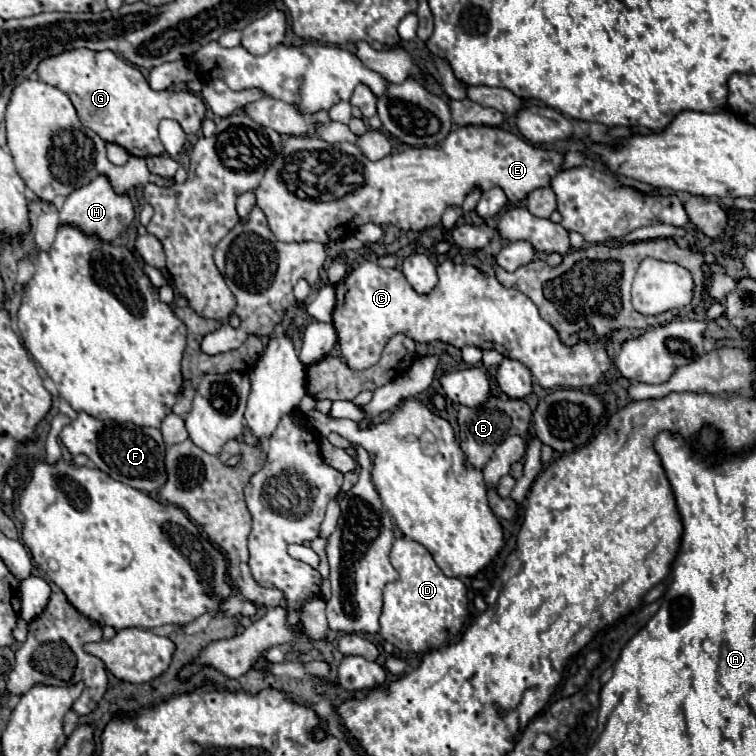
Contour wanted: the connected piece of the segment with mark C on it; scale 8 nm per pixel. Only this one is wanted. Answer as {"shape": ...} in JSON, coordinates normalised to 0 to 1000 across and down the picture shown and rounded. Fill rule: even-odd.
{"shape":[[[598,344],[582,347],[582,349],[577,352],[577,360],[579,360],[579,376],[577,376],[563,392],[548,386],[548,381],[537,373],[534,362],[532,362],[526,354],[503,354],[503,352],[495,349],[495,347],[479,347],[479,349],[474,349],[471,354],[466,354],[466,357],[460,360],[460,365],[458,365],[452,373],[447,373],[447,376],[442,378],[442,384],[444,384],[444,405],[442,405],[442,413],[439,413],[439,431],[442,431],[444,444],[447,444],[447,458],[450,458],[452,474],[458,476],[458,481],[460,481],[466,489],[484,489],[484,487],[495,484],[495,481],[503,476],[503,468],[505,468],[505,460],[511,458],[511,452],[513,452],[521,442],[526,442],[526,439],[534,439],[534,442],[542,444],[548,452],[574,452],[574,450],[582,450],[582,452],[598,455],[598,458],[603,458],[603,460],[614,460],[616,455],[619,455],[619,458],[632,458],[632,460],[638,460],[638,463],[651,463],[651,460],[653,460],[653,463],[661,466],[664,471],[680,474],[680,476],[690,479],[693,484],[698,484],[701,492],[704,492],[704,497],[712,500],[712,505],[714,505],[717,513],[733,513],[733,511],[751,511],[751,513],[783,511],[783,508],[788,508],[791,500],[804,489],[804,468],[802,468],[804,447],[802,447],[799,452],[791,452],[791,455],[772,455],[772,452],[767,452],[767,455],[751,460],[751,458],[746,458],[746,455],[738,450],[735,437],[733,437],[722,423],[717,423],[717,418],[712,415],[712,407],[706,405],[706,399],[698,397],[690,386],[685,386],[685,384],[680,384],[680,381],[667,381],[653,365],[640,362],[638,357],[632,357],[632,354],[627,354],[627,352],[608,352],[608,349],[601,349]]]}

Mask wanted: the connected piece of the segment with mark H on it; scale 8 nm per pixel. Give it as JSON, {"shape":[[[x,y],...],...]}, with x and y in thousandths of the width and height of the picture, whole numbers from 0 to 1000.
{"shape":[[[127,233],[119,243],[98,251],[79,275],[82,296],[101,296],[114,310],[130,310],[140,320],[148,320],[161,304],[167,304],[175,296],[175,291],[177,291],[177,275],[172,259],[151,254],[143,233]]]}

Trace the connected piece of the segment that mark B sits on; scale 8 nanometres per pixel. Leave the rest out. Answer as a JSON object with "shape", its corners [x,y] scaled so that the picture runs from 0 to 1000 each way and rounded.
{"shape":[[[651,526],[632,540],[606,540],[606,563],[608,563],[608,593],[614,598],[616,614],[622,619],[640,619],[648,608],[653,593],[672,579],[675,574],[696,574],[701,563],[701,537],[693,529],[680,526]]]}

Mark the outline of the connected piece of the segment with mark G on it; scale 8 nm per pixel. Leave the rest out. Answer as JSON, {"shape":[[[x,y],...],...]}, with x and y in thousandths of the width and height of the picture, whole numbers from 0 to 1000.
{"shape":[[[98,63],[98,69],[79,69],[56,79],[48,98],[56,108],[79,116],[98,138],[106,161],[124,172],[135,185],[153,188],[175,206],[209,206],[217,193],[209,183],[209,164],[214,156],[228,156],[238,161],[246,177],[259,177],[272,153],[272,138],[265,127],[238,119],[206,122],[198,116],[196,106],[185,93],[164,82],[151,69],[119,69],[116,63]]]}

